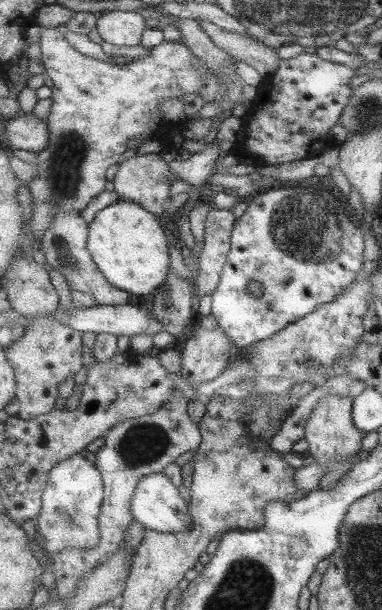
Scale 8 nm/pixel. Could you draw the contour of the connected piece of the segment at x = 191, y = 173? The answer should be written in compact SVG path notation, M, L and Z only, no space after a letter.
M212 142L199 152L194 153L187 160L173 160L169 162L174 173L189 185L207 188L208 178L215 172L216 160L224 156L220 144Z

